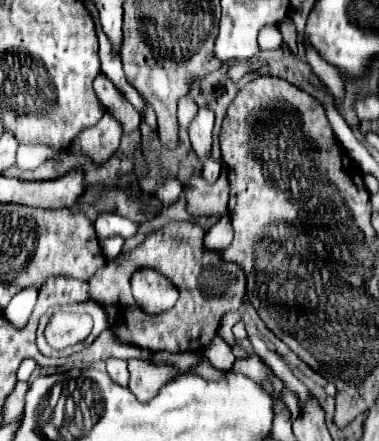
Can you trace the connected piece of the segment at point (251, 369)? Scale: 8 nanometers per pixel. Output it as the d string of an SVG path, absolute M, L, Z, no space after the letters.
M249 356L249 358L241 358L241 360L235 360L233 364L233 370L235 372L241 372L245 376L249 376L251 380L263 384L269 388L269 382L265 378L265 370L263 370L263 364L261 364L261 358L259 356Z

